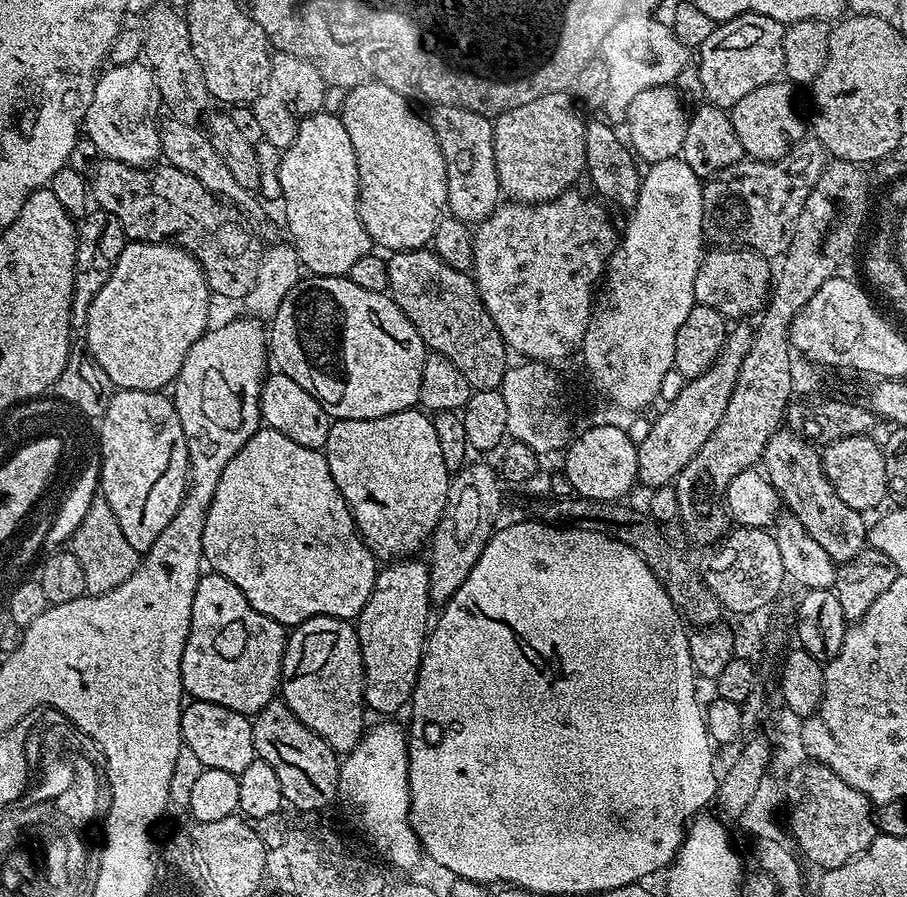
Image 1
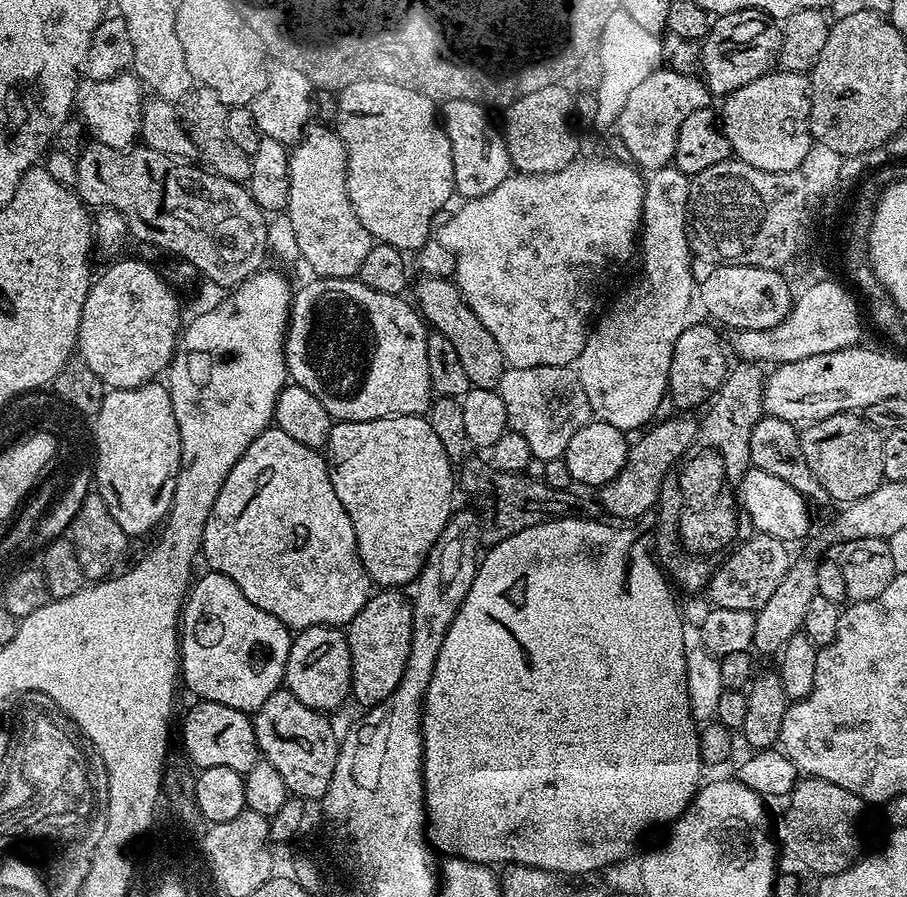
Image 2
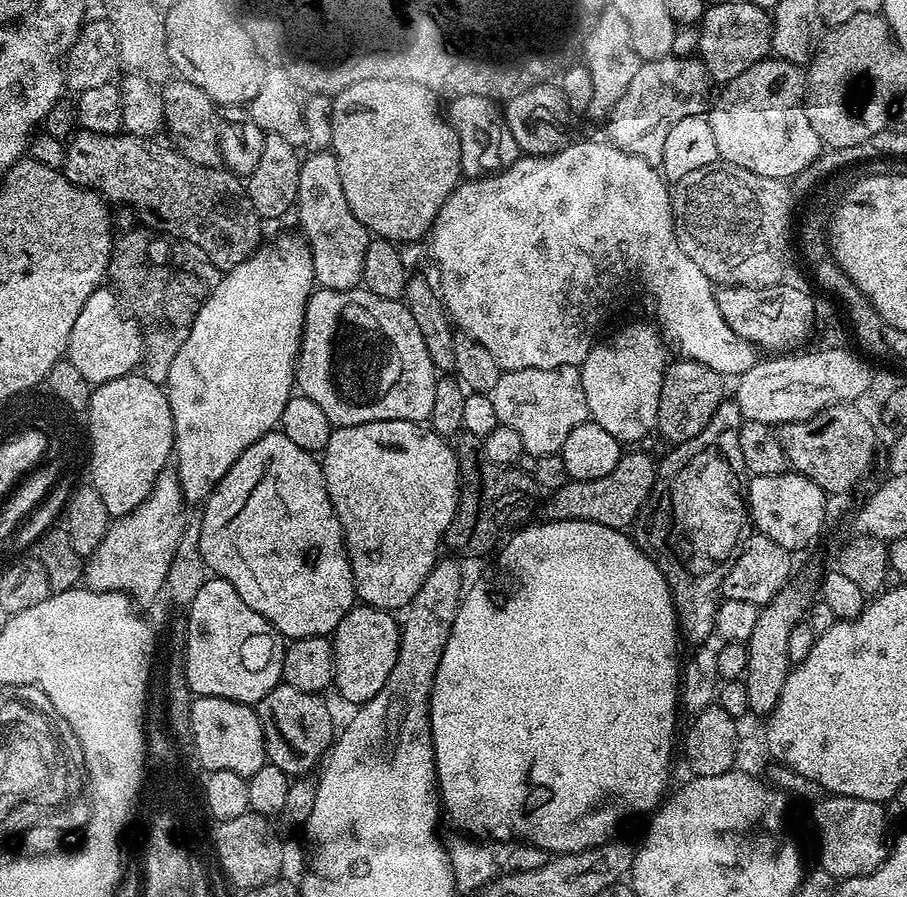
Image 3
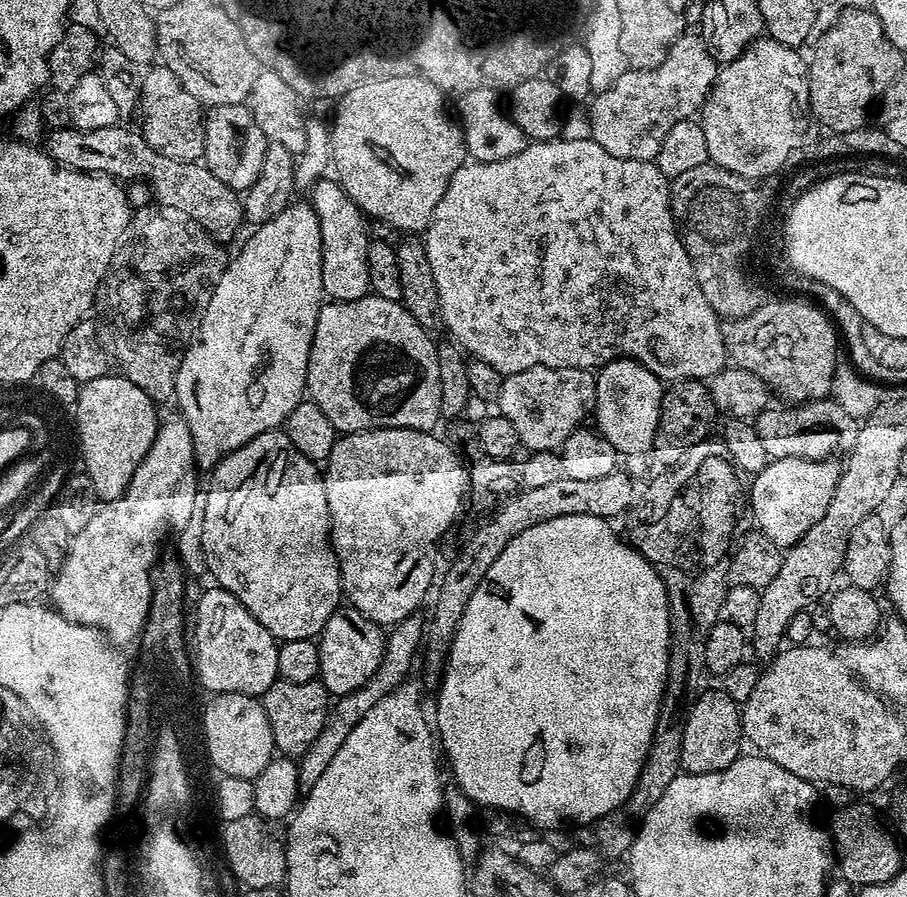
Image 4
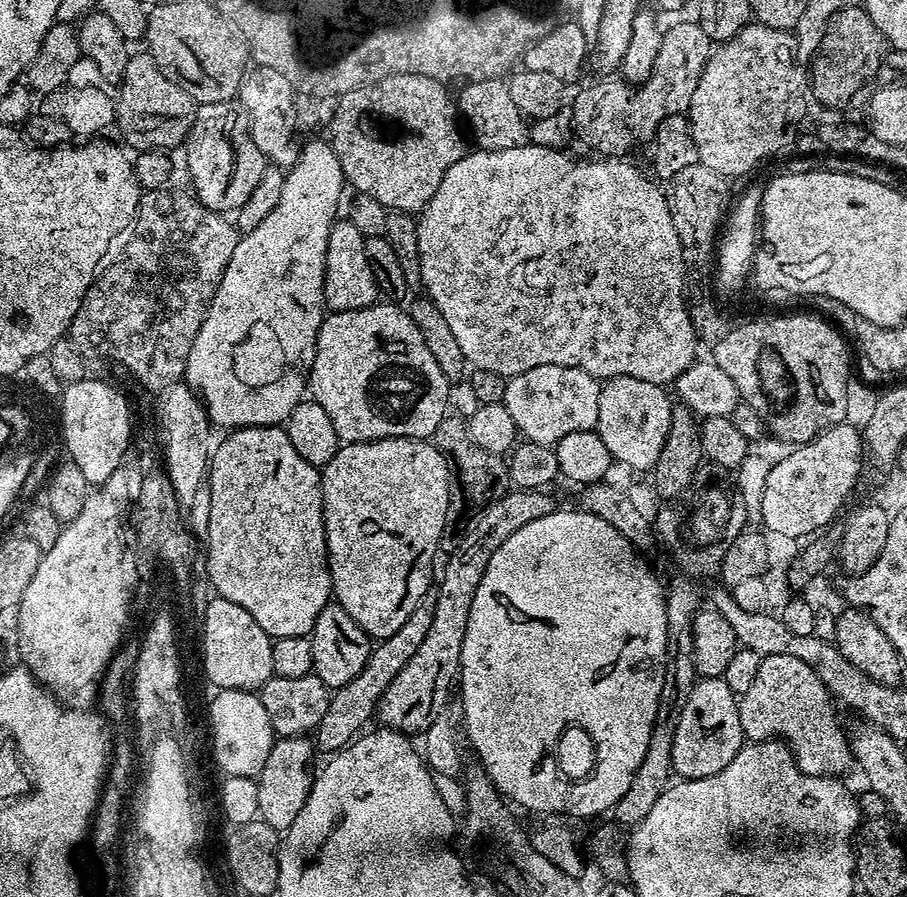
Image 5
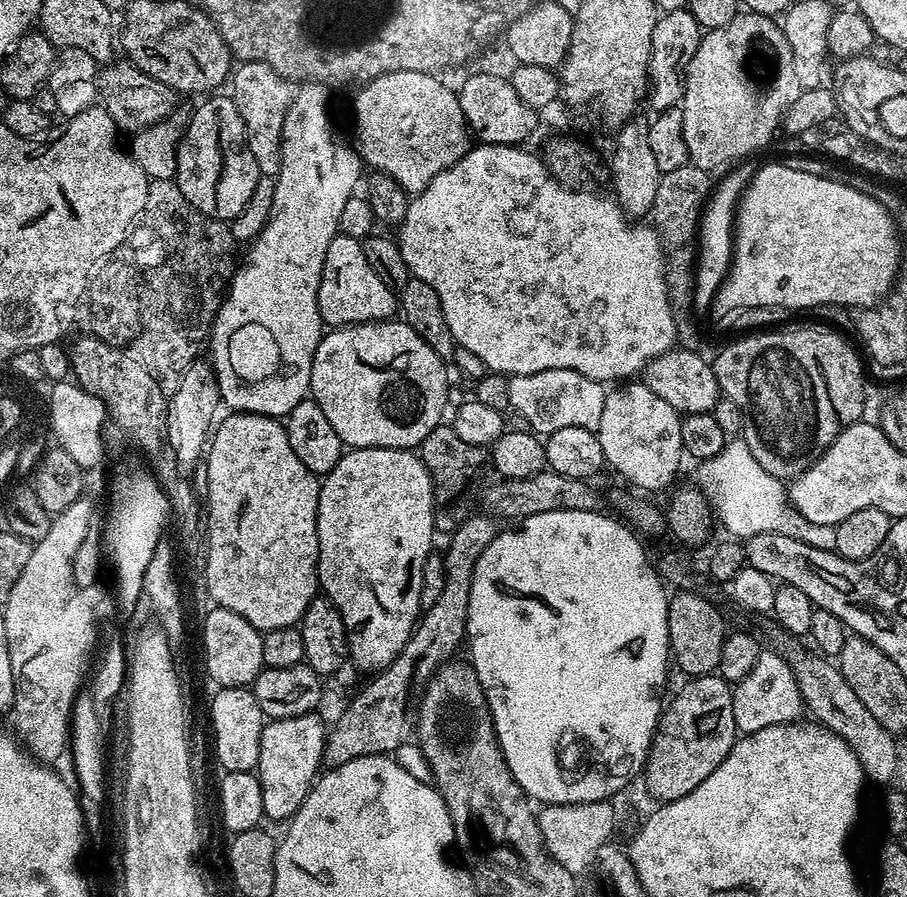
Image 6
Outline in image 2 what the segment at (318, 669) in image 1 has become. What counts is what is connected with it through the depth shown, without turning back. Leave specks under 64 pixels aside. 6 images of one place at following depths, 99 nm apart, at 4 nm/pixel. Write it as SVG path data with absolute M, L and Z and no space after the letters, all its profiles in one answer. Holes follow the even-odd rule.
M325 624L299 629L292 637L290 654L286 658L283 687L298 698L298 702L310 706L315 712L332 714L332 711L352 690L352 663L348 637L340 628L328 628Z

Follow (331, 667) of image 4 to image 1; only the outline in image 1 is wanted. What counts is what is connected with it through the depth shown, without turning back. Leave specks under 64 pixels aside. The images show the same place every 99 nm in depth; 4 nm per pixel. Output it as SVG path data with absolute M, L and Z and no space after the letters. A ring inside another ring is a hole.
M405 558L395 562L388 562L383 565L376 573L376 585L374 590L370 594L370 598L366 602L366 606L361 610L359 616L354 621L354 627L358 634L358 642L360 643L360 649L362 650L362 666L364 667L364 703L369 713L377 712L377 717L380 718L392 718L399 708L407 709L412 699L412 691L416 685L416 679L418 678L418 670L420 669L420 663L424 657L424 646L428 639L430 631L430 616L428 620L428 608L430 609L430 601L428 599L428 583L430 582L430 574L428 573L428 564L425 561L416 560L420 558Z

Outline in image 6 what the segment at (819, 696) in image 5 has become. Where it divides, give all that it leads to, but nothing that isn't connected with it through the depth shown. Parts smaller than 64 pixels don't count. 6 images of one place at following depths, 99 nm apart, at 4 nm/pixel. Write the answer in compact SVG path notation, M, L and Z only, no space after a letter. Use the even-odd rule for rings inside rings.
M762 650L758 654L758 662L754 662L754 667L750 669L750 674L746 674L746 678L734 685L732 696L734 722L736 731L740 734L762 730L766 726L797 723L801 719L800 712L805 711L794 670L790 670L788 663L771 650Z

